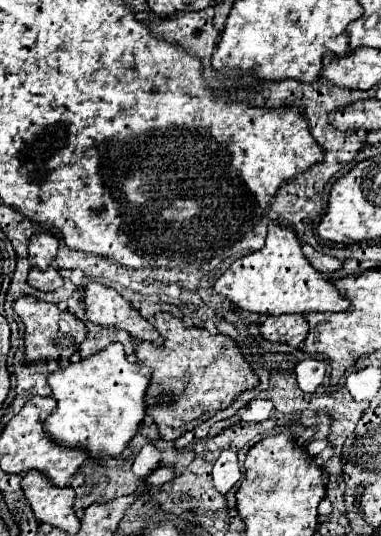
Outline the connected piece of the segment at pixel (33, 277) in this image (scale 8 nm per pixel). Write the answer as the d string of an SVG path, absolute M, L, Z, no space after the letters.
M33 267L33 269L29 271L27 283L29 283L31 287L43 291L43 293L49 293L49 291L53 293L53 291L57 291L57 289L63 287L63 277L61 277L59 271L53 269L53 267L49 267L47 271L39 271L39 269Z

